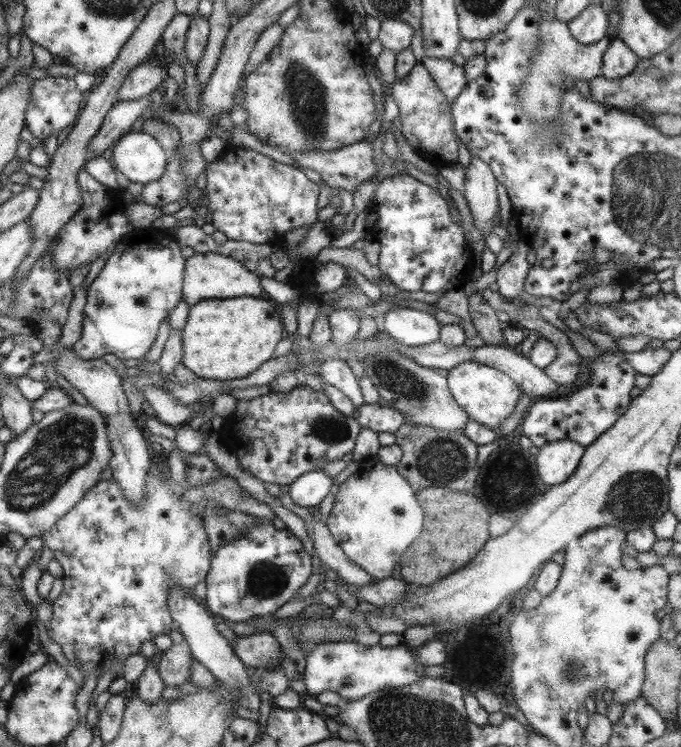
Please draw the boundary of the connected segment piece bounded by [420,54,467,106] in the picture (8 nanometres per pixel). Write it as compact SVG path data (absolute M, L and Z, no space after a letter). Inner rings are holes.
M427 54L420 63L431 73L437 88L444 93L451 106L456 94L467 84L462 67L449 59L431 58Z

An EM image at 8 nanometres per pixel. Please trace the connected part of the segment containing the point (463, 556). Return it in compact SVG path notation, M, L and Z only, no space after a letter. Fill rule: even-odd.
M427 487L417 492L417 500L421 500L421 508L425 508L425 532L421 532L419 540L413 542L413 548L405 552L401 558L399 574L410 586L429 586L439 578L463 568L489 538L487 520L483 504L469 496L447 487Z

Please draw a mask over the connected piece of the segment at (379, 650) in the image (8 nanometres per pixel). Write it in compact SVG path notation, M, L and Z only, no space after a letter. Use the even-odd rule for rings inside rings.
M354 640L322 642L311 649L304 659L306 663L302 681L306 694L317 695L329 690L338 694L342 702L359 700L386 688L408 686L425 677L425 666L414 662L413 654L406 644L383 648L378 644L361 646Z

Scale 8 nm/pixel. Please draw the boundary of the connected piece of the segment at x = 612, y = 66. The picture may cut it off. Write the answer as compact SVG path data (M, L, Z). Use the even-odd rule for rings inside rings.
M611 39L603 53L601 76L606 79L620 79L627 76L638 63L636 54L621 40Z

